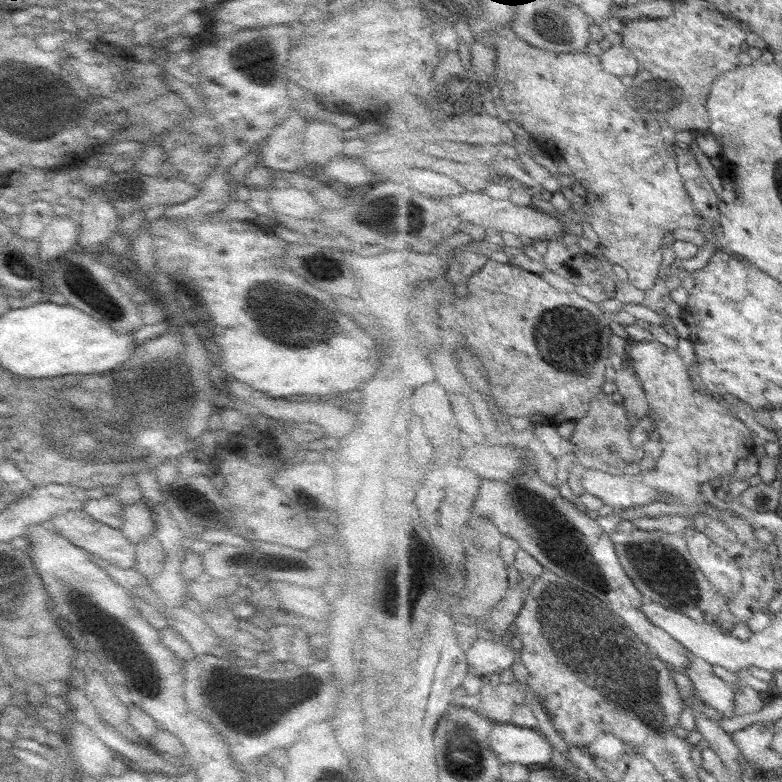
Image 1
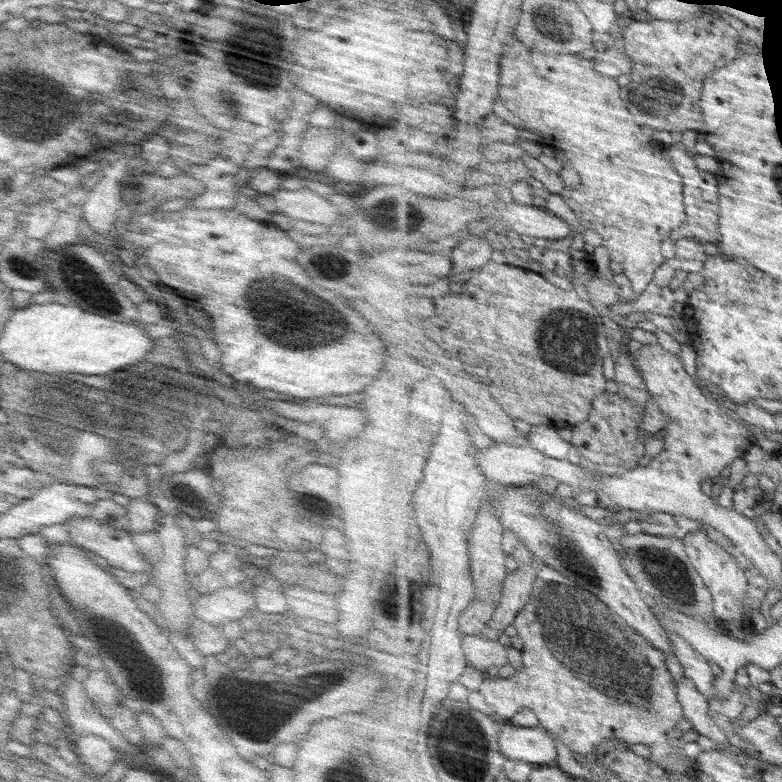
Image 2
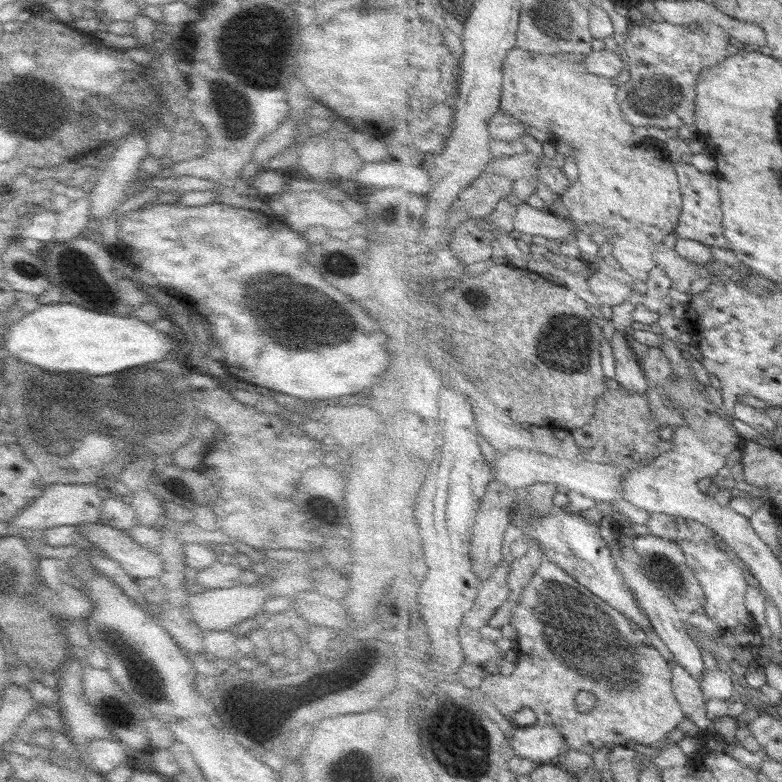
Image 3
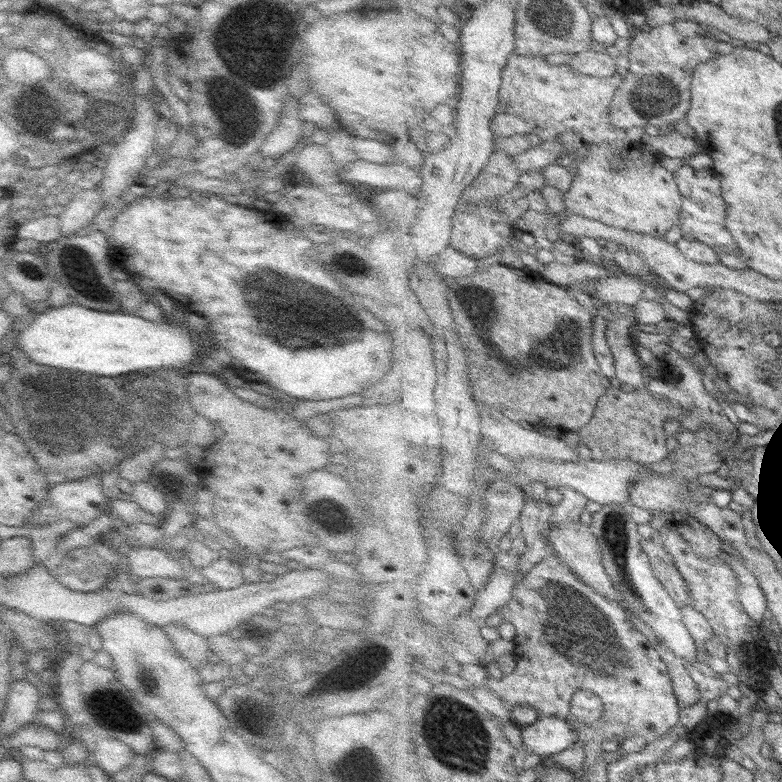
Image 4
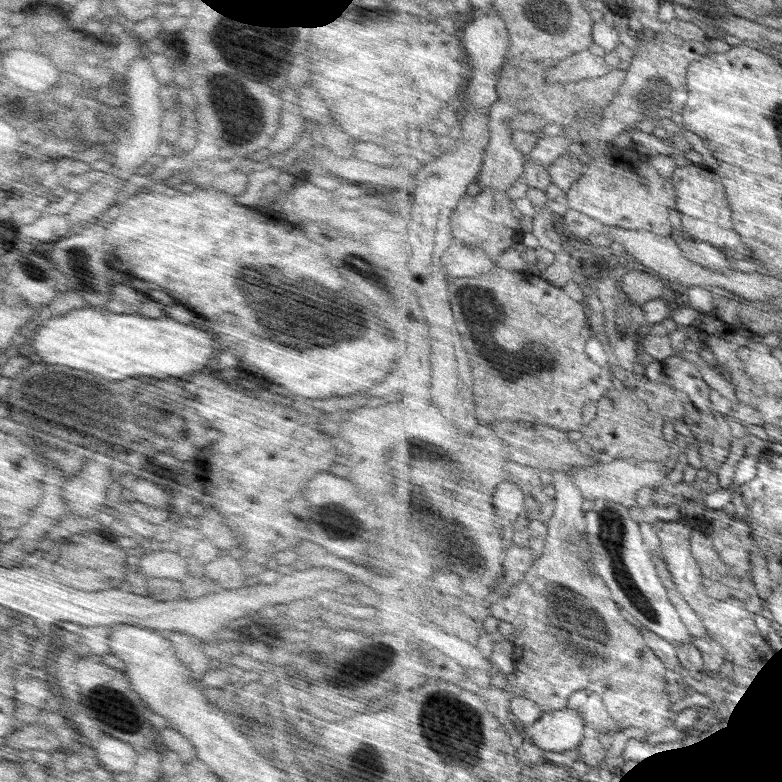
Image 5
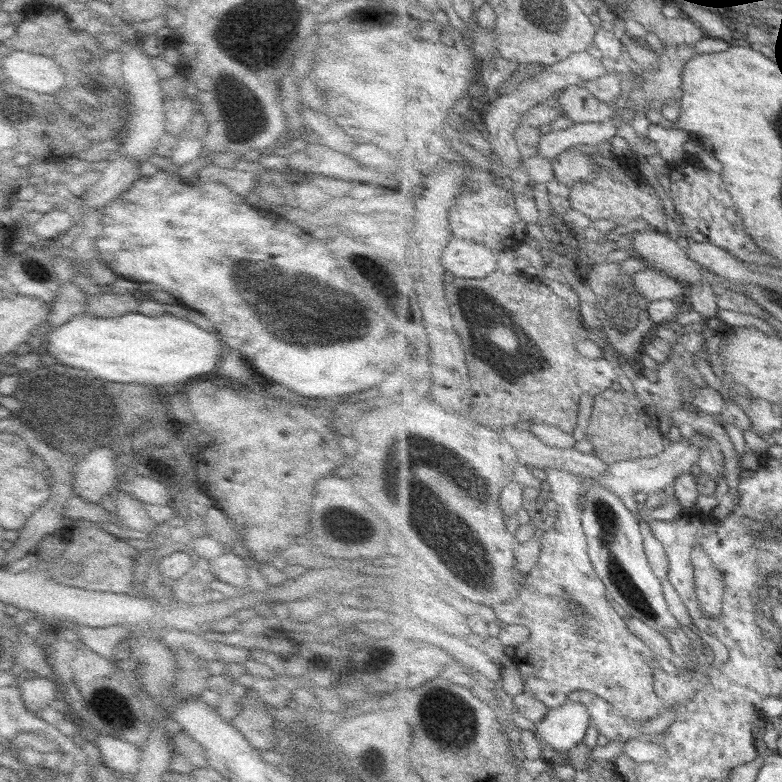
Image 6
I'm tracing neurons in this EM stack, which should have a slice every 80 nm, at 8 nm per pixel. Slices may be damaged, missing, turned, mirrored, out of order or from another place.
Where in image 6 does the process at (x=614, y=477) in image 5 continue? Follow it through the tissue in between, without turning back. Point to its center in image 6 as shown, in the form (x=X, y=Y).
(x=652, y=475)

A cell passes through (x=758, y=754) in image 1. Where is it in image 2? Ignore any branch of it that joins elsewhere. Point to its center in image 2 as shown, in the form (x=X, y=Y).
(x=762, y=731)

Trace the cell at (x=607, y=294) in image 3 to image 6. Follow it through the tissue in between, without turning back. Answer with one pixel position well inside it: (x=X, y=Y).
(x=656, y=287)

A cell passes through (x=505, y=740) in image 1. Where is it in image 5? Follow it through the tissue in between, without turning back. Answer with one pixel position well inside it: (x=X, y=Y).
(x=560, y=732)

